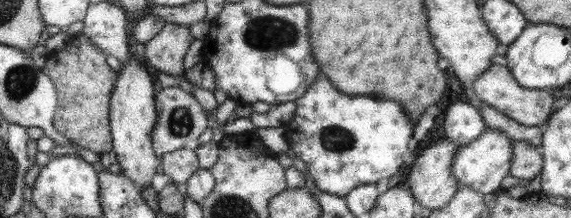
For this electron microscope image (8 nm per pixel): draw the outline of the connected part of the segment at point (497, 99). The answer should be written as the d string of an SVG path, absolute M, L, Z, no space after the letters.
M491 64L478 75L474 81L472 92L483 104L493 107L513 122L530 129L535 126L545 125L547 119L550 118L550 107L554 100L551 93L547 91L533 91L533 89L519 87L514 80L514 76L511 75L510 68L499 64Z

